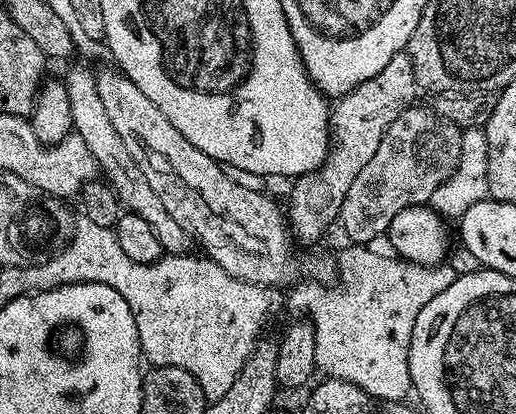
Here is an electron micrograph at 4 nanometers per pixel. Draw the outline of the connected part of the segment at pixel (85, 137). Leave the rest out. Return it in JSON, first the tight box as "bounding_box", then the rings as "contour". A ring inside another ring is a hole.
{"bounding_box":[62,67,194,252],"contour":[[[72,67],[68,72],[63,72],[62,78],[66,85],[66,97],[70,101],[73,132],[78,137],[82,137],[82,141],[86,141],[86,149],[90,149],[99,174],[116,192],[116,198],[127,210],[138,213],[138,217],[144,218],[150,224],[150,229],[154,229],[165,252],[187,252],[191,248],[188,246],[193,246],[194,243],[192,236],[186,229],[182,229],[182,225],[178,225],[178,221],[174,221],[174,217],[170,217],[170,213],[166,213],[166,205],[162,205],[158,193],[150,189],[150,181],[146,181],[146,173],[142,173],[134,157],[130,157],[130,149],[126,149],[126,141],[118,137],[118,129],[114,129],[114,124],[110,122],[110,116],[106,114],[105,106],[102,105],[98,95],[93,69],[91,71],[88,67]]]}

